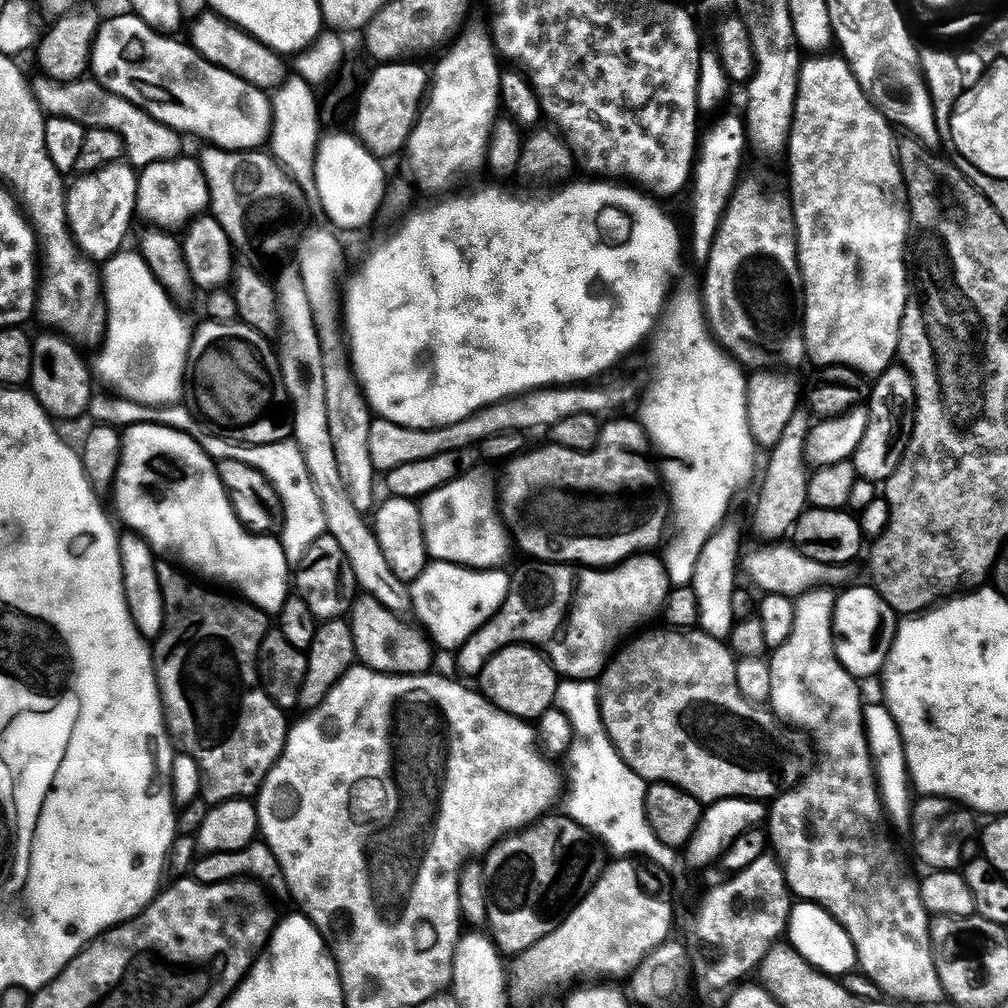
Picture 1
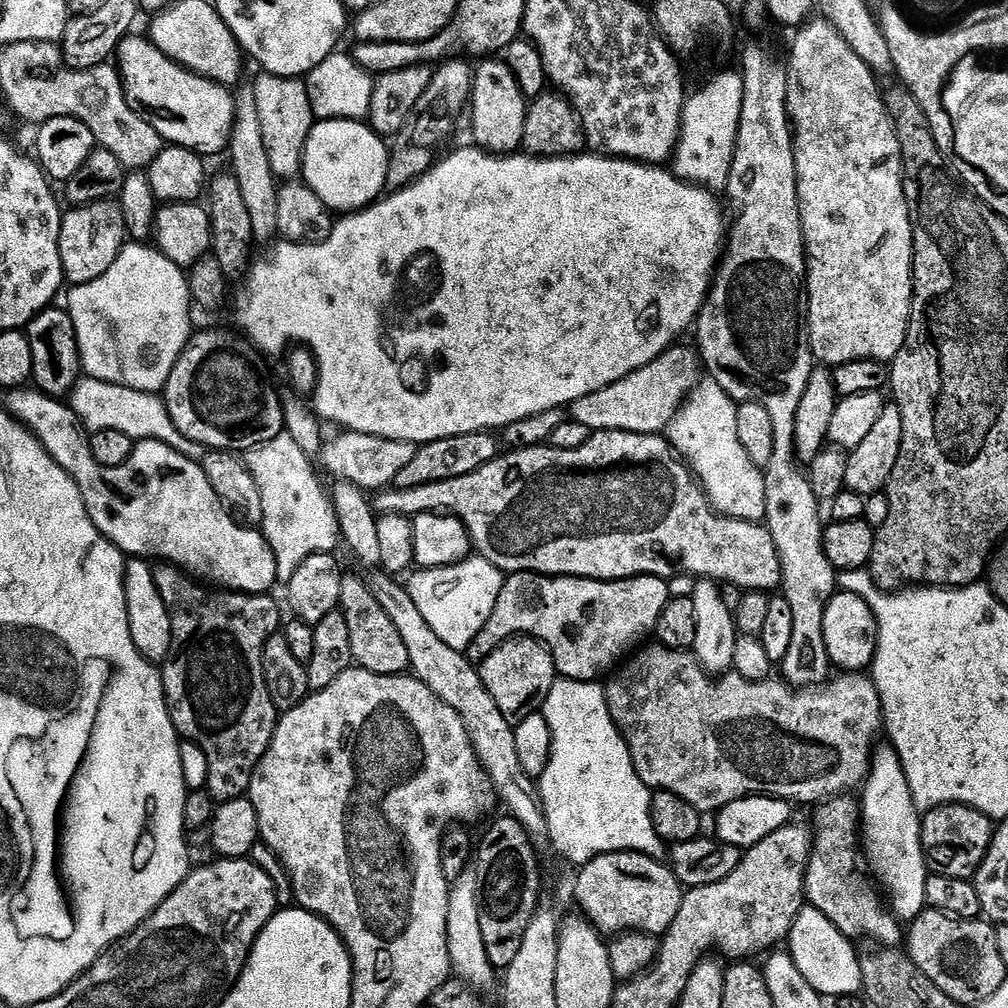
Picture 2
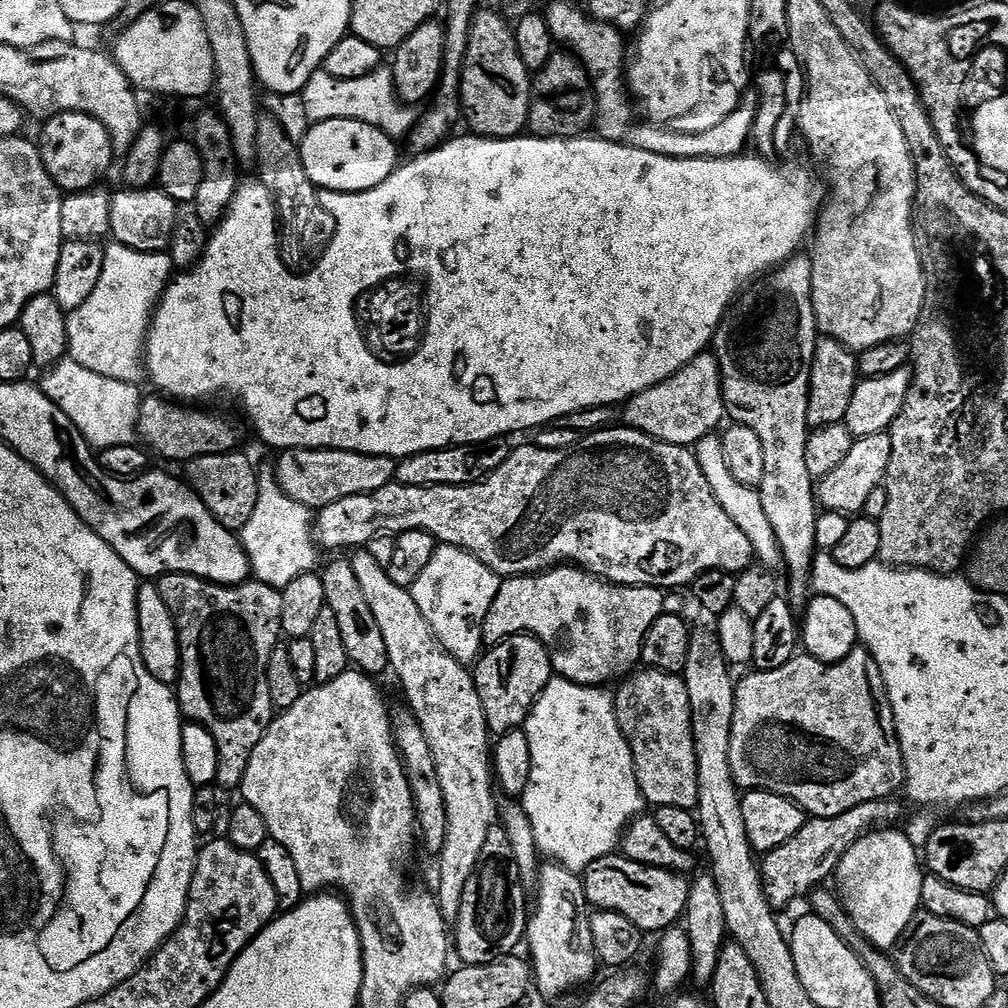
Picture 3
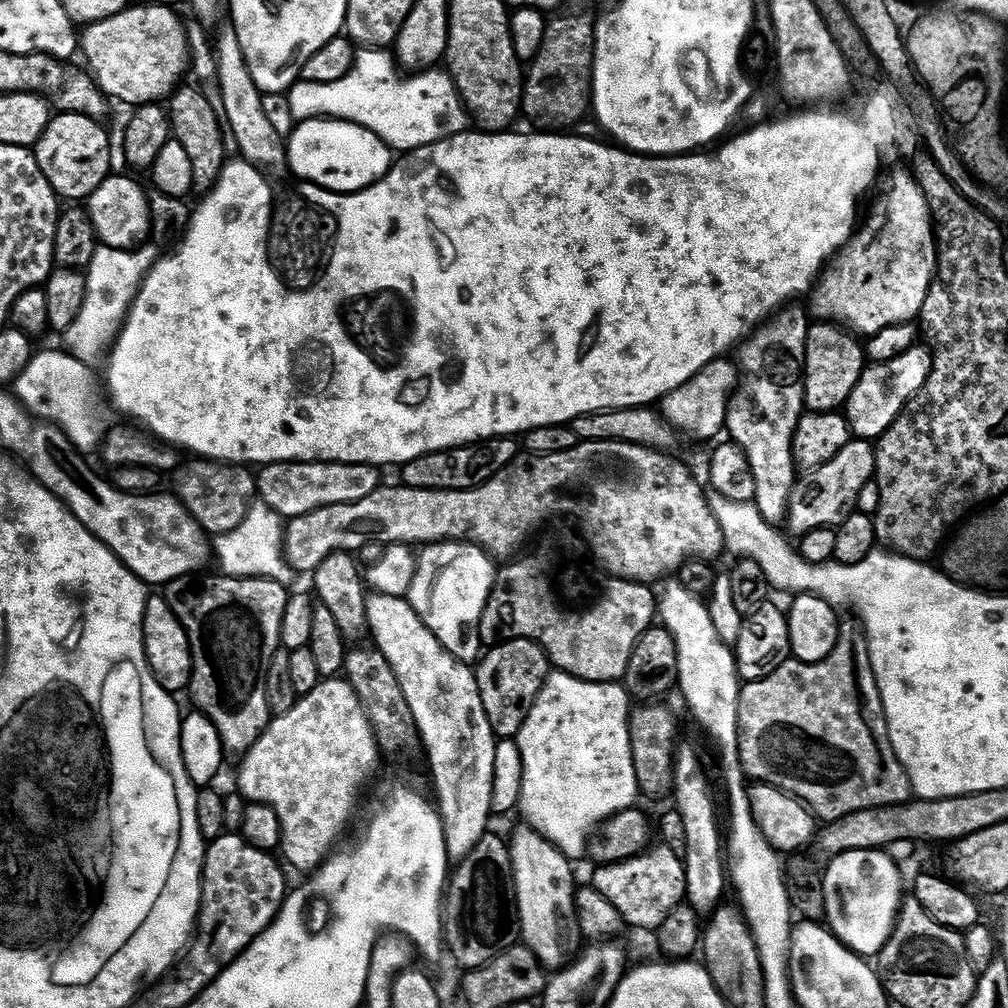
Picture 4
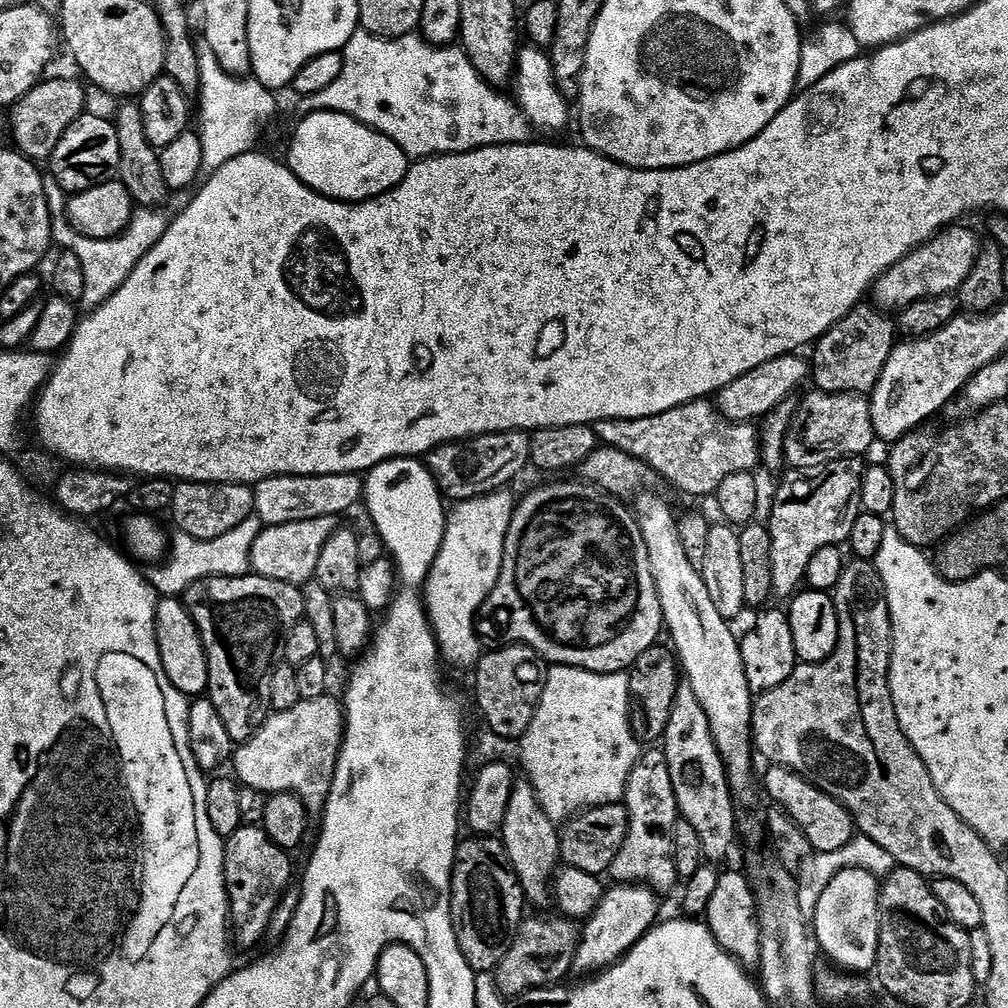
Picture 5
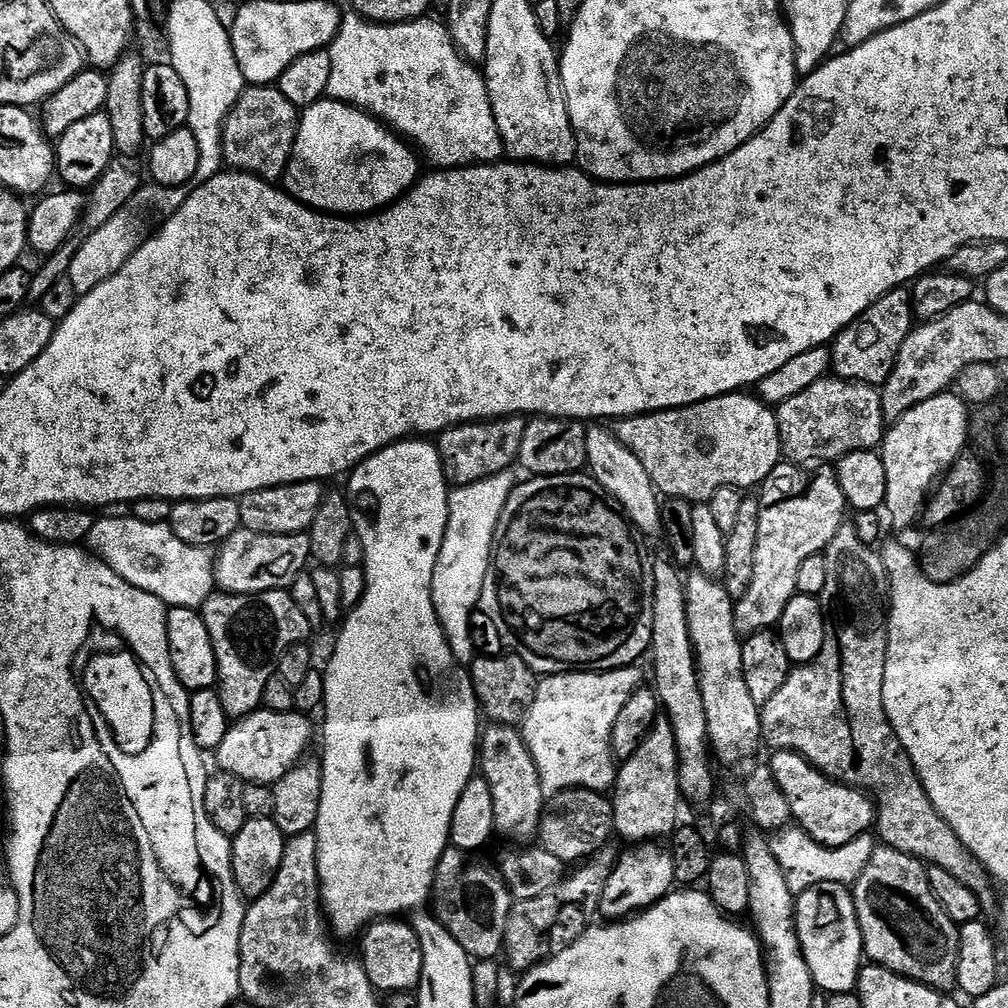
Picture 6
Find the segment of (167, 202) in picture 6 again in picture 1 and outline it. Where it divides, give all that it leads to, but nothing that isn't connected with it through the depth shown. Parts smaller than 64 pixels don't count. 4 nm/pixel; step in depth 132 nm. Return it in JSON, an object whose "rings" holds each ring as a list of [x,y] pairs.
{"rings":[[[128,251],[117,252],[102,268],[104,300],[108,303],[108,330],[104,334],[96,364],[94,360],[94,372],[112,387],[109,389],[115,395],[133,400],[135,404],[146,404],[150,408],[176,406],[184,399],[184,371],[188,365],[193,329],[188,328],[178,310],[177,301],[156,280],[141,253]]]}

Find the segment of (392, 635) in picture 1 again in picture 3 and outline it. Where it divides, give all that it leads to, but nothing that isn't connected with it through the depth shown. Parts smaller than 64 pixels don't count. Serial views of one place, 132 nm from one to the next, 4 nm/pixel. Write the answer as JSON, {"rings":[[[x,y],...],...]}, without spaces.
{"rings":[[[351,559],[332,560],[326,564],[323,565],[324,572],[322,568],[320,576],[324,587],[324,602],[330,610],[334,610],[338,618],[338,629],[341,631],[349,661],[365,674],[377,674],[383,668],[387,669],[389,662],[386,638],[382,638],[382,629],[378,627],[370,606],[366,606],[366,598],[362,594],[362,586],[358,584],[358,574],[354,574]]]}

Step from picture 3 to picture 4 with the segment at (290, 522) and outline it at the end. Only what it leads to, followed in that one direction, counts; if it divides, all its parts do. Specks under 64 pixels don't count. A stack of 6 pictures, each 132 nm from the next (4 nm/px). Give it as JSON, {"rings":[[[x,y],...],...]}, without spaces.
{"rings":[[[260,502],[253,507],[249,516],[244,519],[238,530],[215,537],[214,556],[220,559],[219,571],[226,576],[241,578],[263,578],[276,580],[285,586],[291,585],[294,573],[288,560],[284,557],[285,517],[278,515],[270,506]]]}

